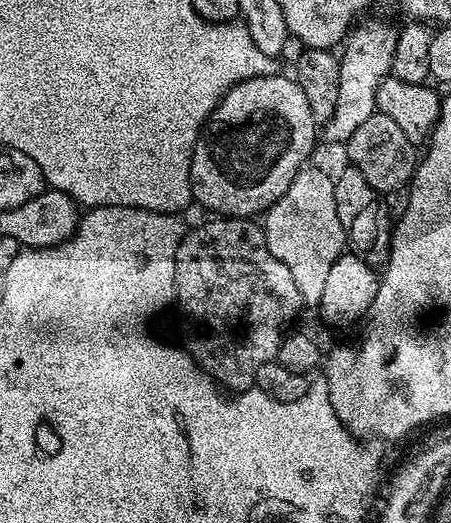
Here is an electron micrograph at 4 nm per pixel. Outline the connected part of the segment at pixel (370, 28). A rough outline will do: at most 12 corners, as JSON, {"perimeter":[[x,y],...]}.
{"perimeter":[[367,20],[346,37],[326,138],[346,143],[375,114],[399,28]]}

